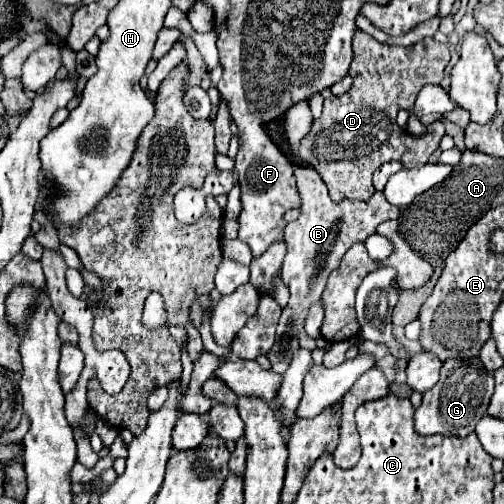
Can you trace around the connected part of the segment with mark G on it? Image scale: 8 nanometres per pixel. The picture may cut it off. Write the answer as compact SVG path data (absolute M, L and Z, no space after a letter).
M448 359L442 365L438 383L422 395L422 405L416 409L414 427L418 435L448 435L464 439L486 415L488 401L494 391L494 375L484 369L480 359Z

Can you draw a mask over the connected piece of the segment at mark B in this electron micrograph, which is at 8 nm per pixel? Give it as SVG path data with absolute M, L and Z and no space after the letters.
M296 167L294 169L296 181L298 181L298 193L302 199L302 213L296 221L286 225L284 237L288 245L288 253L282 263L282 281L290 289L290 301L282 309L282 317L276 329L276 343L268 351L268 359L272 363L272 371L282 375L294 351L298 345L298 331L304 327L306 313L312 303L316 303L322 297L324 285L328 275L340 265L344 253L358 241L366 241L368 235L376 231L376 227L382 221L398 219L398 207L390 205L382 191L374 191L374 195L368 201L352 201L344 199L340 203L334 203L328 195L328 189L322 181L322 177L316 173L314 167Z

